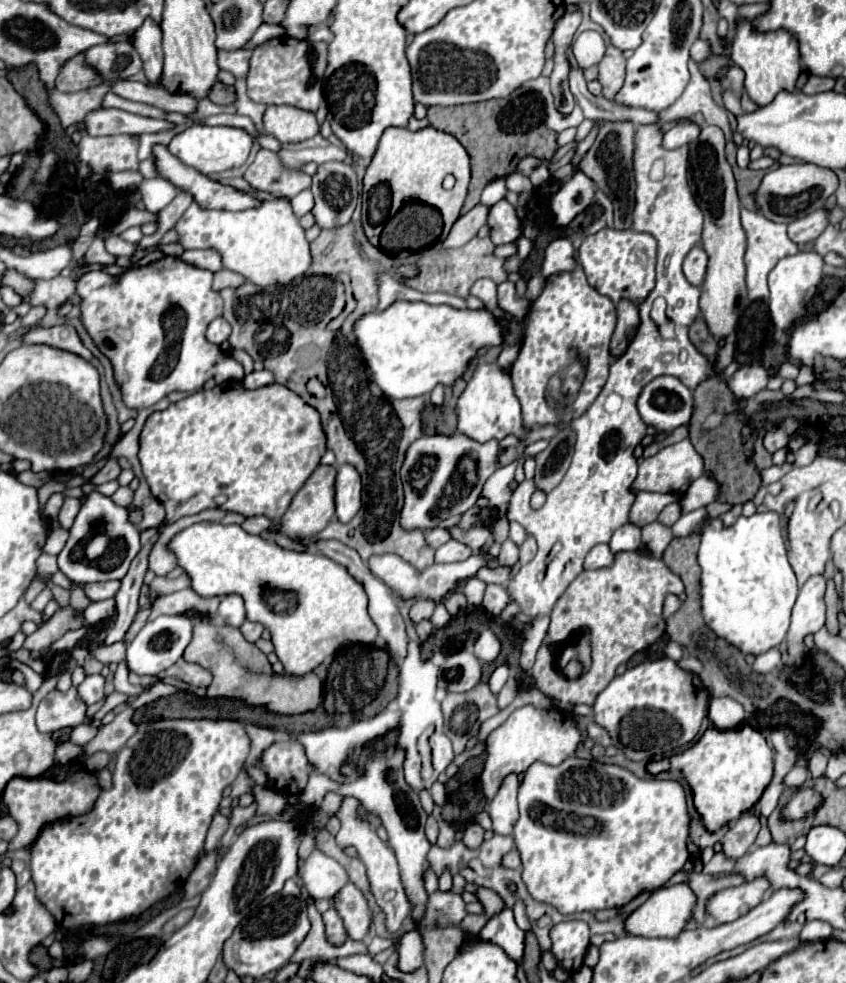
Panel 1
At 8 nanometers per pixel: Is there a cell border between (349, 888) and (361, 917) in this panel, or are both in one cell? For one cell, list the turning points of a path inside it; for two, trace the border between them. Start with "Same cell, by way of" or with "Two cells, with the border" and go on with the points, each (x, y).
Same cell, by way of (360, 903)

